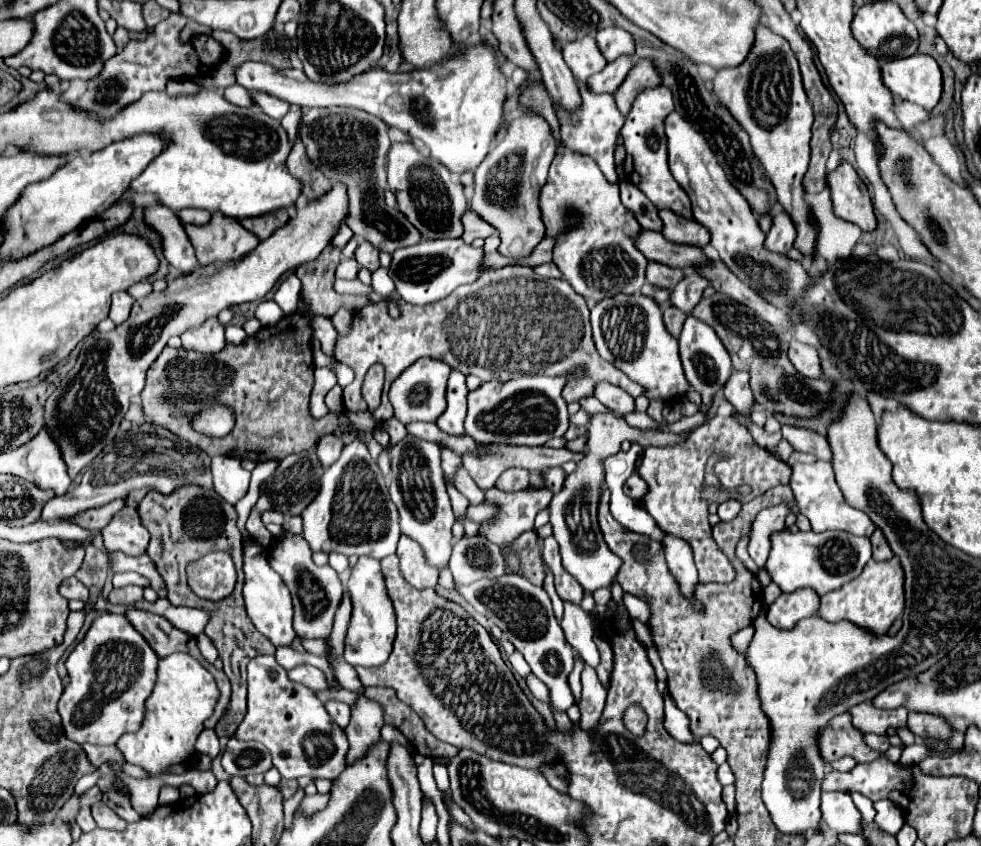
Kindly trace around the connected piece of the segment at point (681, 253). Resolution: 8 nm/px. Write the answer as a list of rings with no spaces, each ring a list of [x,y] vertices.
[[[641,230],[635,236],[635,246],[647,260],[661,262],[673,268],[677,266],[687,270],[687,264],[699,264],[699,262],[703,264],[703,260],[707,258],[701,248],[671,244],[661,232],[651,232],[651,230]]]

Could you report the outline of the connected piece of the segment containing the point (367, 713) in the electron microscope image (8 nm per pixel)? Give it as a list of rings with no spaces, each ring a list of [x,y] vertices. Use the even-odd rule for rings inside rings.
[[[361,692],[357,702],[351,708],[351,722],[345,728],[345,734],[349,738],[349,754],[347,754],[347,764],[355,762],[363,752],[367,752],[367,744],[375,744],[375,740],[381,740],[381,726],[385,724],[383,720],[383,708],[375,700],[365,698]]]

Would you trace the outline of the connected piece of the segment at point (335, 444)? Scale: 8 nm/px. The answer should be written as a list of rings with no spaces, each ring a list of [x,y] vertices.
[[[335,434],[323,436],[316,446],[316,453],[321,465],[329,468],[331,464],[335,464],[335,460],[341,456],[343,446],[345,446],[345,444],[343,444],[343,440],[341,440],[339,436],[335,436]]]

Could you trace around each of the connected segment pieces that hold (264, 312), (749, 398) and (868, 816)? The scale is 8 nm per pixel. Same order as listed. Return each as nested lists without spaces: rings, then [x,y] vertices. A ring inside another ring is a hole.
[[[265,300],[257,306],[255,310],[255,318],[261,322],[263,327],[271,327],[277,324],[281,318],[283,318],[284,313],[282,309],[273,300]]]
[[[733,370],[731,380],[727,382],[727,388],[723,390],[723,396],[727,398],[727,402],[733,404],[733,408],[739,414],[743,414],[745,418],[751,418],[755,398],[753,398],[753,392],[749,388],[749,376],[747,376],[747,372],[735,372]]]
[[[853,792],[853,794],[851,794],[851,798],[853,798],[855,806],[859,808],[859,812],[863,814],[863,820],[867,820],[867,822],[873,822],[873,816],[875,816],[873,802],[871,802],[869,798],[865,798],[863,794],[859,794],[859,792]]]

